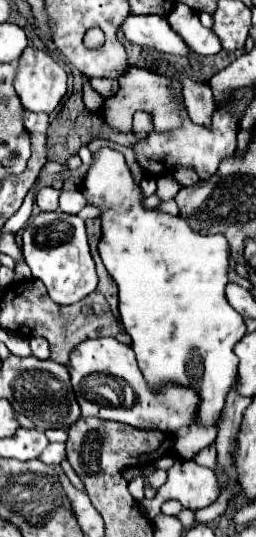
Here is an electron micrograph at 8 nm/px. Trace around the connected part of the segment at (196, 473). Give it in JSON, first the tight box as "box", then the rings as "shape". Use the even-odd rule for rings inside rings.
{"box":[141,459,219,519],"shape":[[[177,459],[175,465],[167,471],[167,481],[157,489],[153,499],[145,499],[141,505],[145,515],[153,519],[159,515],[161,505],[169,499],[177,499],[183,507],[197,511],[211,505],[219,497],[219,487],[215,473],[207,467],[197,465],[195,461]]]}

